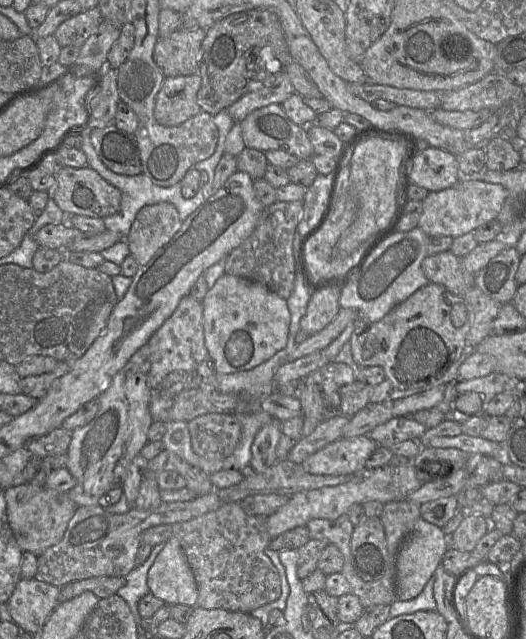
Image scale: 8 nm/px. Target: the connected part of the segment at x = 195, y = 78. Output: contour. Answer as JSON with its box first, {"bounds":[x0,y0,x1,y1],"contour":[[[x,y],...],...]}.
{"bounds":[154,74,202,126],"contour":[[[198,74],[166,77],[156,96],[154,118],[162,126],[179,126],[202,112],[197,102],[201,86]]]}

